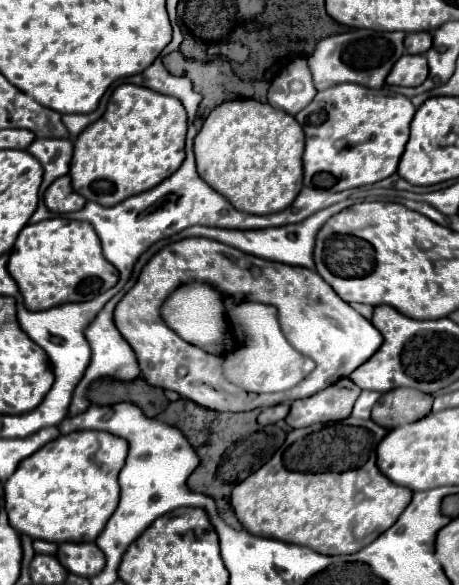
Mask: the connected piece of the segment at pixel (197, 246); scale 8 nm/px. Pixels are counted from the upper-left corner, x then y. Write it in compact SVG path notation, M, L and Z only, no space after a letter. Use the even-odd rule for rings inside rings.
M185 238L159 250L141 270L137 284L117 304L115 326L135 350L141 374L149 384L175 390L181 396L219 412L245 412L307 398L327 388L331 382L349 376L381 346L379 330L347 302L343 302L315 270L255 258L209 238ZM189 282L207 282L221 294L273 304L277 308L285 338L291 342L291 346L295 346L295 350L301 350L301 354L307 354L315 360L315 370L295 388L279 394L249 396L245 390L229 384L221 376L217 356L179 338L179 334L167 328L165 320L161 318L161 306L165 298Z

